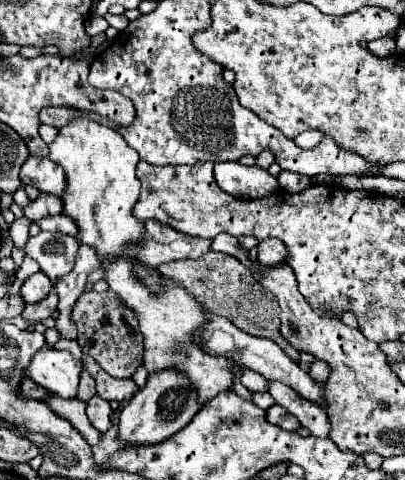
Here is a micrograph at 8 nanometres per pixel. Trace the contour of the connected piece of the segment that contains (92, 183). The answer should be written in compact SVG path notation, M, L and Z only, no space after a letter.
M77 118L61 128L55 142L49 144L49 158L65 170L67 188L65 194L61 194L63 214L77 222L77 240L85 246L93 246L97 254L101 254L101 270L105 272L109 290L137 314L139 330L145 336L143 366L147 372L155 374L165 368L181 370L189 376L201 406L209 404L221 392L233 392L235 362L229 362L227 356L207 354L195 340L195 330L203 330L209 324L201 302L197 302L197 298L193 298L177 280L165 276L161 276L159 292L149 290L135 274L141 264L139 258L125 254L129 246L141 246L135 242L141 242L145 234L145 222L133 218L133 206L139 198L139 180L135 176L139 154L133 152L113 128L87 118Z

